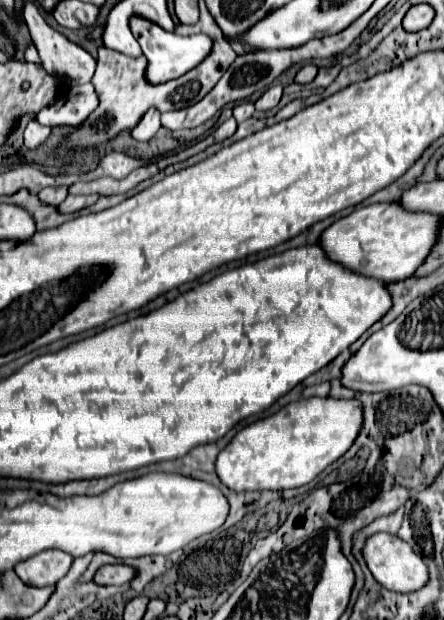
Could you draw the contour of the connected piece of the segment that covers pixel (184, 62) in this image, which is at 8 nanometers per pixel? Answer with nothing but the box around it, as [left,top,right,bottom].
[129,16,211,84]

